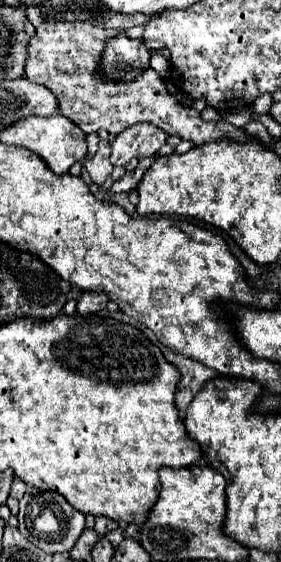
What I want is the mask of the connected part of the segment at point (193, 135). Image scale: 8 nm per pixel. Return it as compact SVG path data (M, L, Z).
M47 20L43 22L35 36L29 40L29 58L25 66L25 76L31 82L43 84L59 100L59 110L63 116L73 120L85 134L107 130L117 136L121 130L137 124L151 122L163 128L169 136L177 136L181 140L191 140L193 144L205 144L213 140L237 140L249 142L257 140L255 136L247 136L241 128L221 120L221 122L203 122L199 112L187 106L181 106L165 88L161 76L147 68L135 80L121 82L109 80L101 72L101 56L107 40L115 38L119 30L101 28L91 22L67 22L67 20Z

